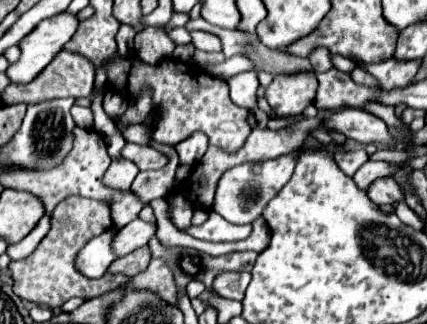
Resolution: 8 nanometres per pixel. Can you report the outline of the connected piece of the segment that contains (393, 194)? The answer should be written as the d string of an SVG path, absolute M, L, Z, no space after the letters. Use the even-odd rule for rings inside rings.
M380 177L368 187L368 197L378 205L394 205L402 201L404 195L392 177Z

